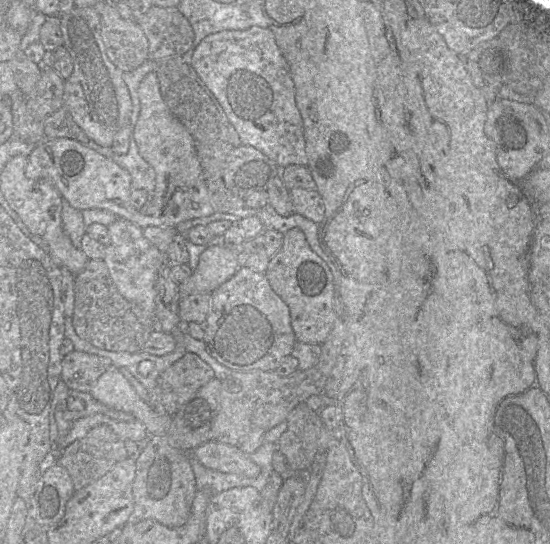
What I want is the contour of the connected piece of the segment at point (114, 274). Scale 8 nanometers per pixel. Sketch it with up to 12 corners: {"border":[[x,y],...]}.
{"border":[[123,218],[107,226],[103,261],[120,294],[155,314],[170,263]]}

